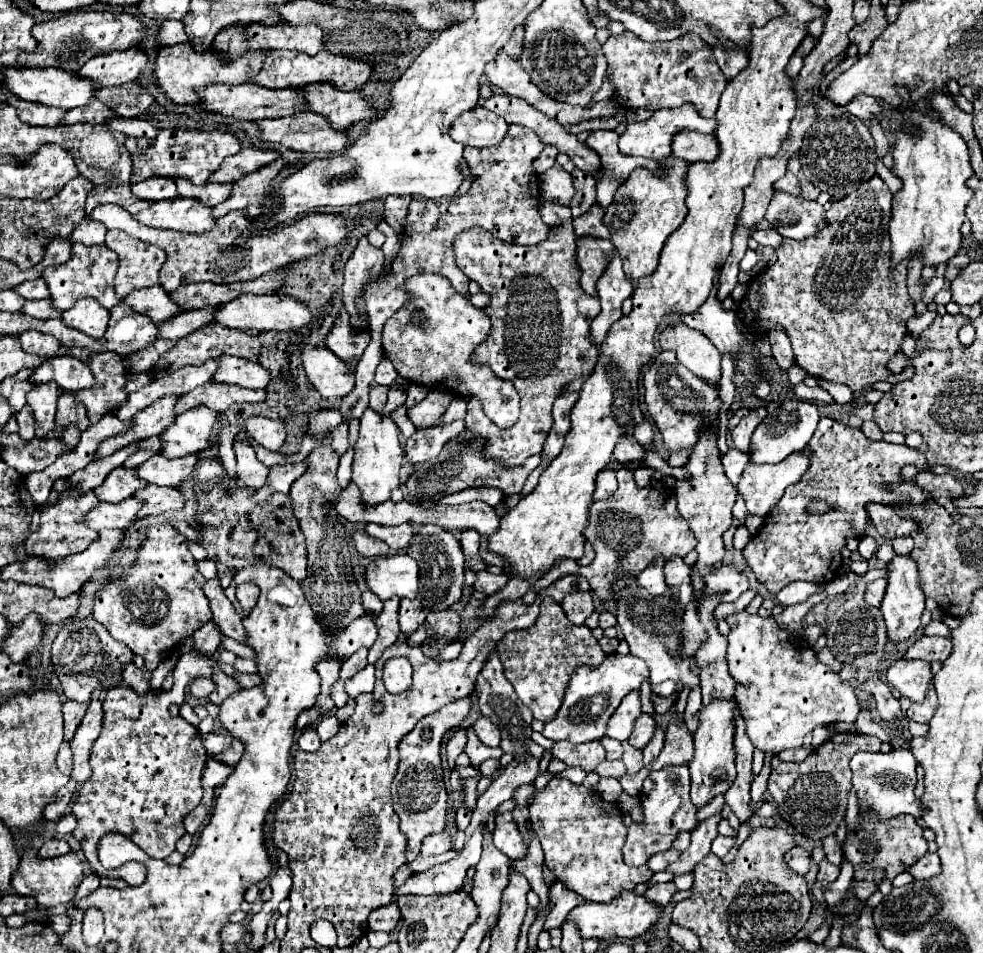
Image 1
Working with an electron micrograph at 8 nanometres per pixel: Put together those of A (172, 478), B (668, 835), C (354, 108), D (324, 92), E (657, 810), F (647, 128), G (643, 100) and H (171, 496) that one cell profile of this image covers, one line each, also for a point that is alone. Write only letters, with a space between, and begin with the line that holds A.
A
B E
C D
F
G
H

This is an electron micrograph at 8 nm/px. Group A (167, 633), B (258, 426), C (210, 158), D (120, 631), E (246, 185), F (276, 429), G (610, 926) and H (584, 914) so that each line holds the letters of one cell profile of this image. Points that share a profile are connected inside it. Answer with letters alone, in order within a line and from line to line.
A D
B F
C
E
G H

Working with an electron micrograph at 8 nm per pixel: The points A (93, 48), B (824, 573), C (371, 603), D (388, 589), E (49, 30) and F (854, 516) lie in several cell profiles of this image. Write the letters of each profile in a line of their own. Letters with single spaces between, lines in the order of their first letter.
A E
B F
C
D

